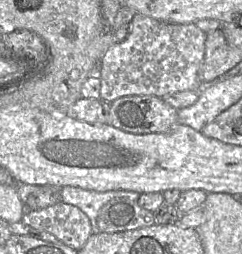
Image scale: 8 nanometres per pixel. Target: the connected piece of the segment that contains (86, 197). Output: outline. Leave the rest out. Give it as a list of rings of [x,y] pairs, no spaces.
[[[74,186],[60,188],[61,201],[74,205],[83,211],[90,220],[92,234],[98,234],[97,217],[100,209],[109,201],[116,198],[128,198],[137,201],[140,193],[135,191],[113,190],[97,192]]]

